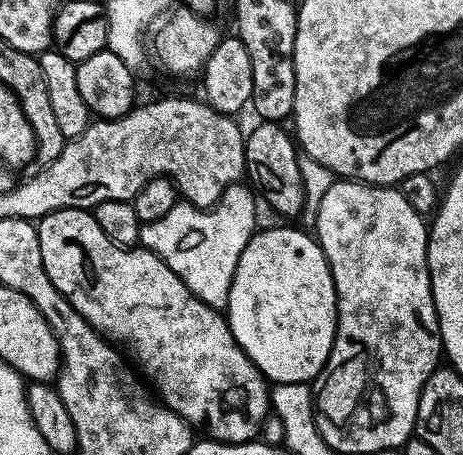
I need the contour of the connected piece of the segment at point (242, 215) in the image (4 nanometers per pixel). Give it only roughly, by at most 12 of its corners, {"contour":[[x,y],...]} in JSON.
{"contour":[[255,190],[143,224],[141,248],[225,310],[259,224]]}

